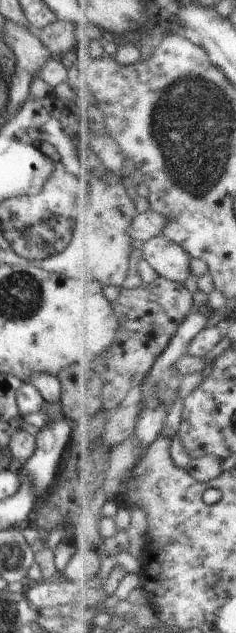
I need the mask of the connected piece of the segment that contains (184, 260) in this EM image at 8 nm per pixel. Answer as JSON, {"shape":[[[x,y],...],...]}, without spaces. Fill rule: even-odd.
{"shape":[[[165,236],[155,237],[140,245],[140,257],[145,258],[160,275],[186,283],[192,275],[192,255]]]}

